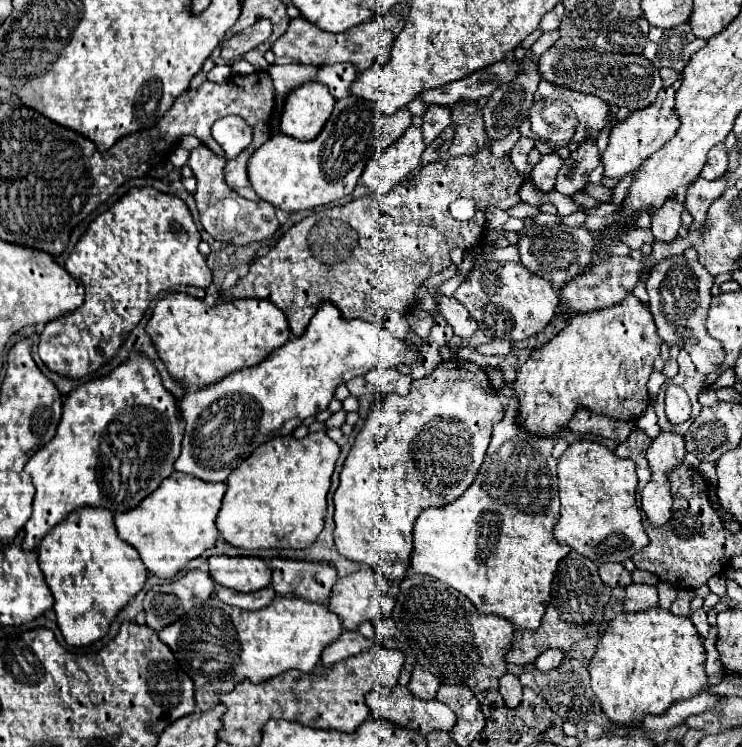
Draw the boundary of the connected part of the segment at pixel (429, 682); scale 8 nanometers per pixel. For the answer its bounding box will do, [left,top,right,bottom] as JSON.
[408,664,442,700]

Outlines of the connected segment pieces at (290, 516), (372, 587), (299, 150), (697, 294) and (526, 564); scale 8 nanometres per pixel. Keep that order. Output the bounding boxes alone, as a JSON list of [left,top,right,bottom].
[[216,430,340,548],[328,568,380,630],[248,96,410,212],[646,254,724,374],[410,404,570,630]]

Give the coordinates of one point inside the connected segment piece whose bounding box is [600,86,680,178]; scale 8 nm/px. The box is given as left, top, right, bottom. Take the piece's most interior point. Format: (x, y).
(632, 141)

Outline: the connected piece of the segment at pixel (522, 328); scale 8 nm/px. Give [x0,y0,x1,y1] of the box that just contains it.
[454,262,558,342]

